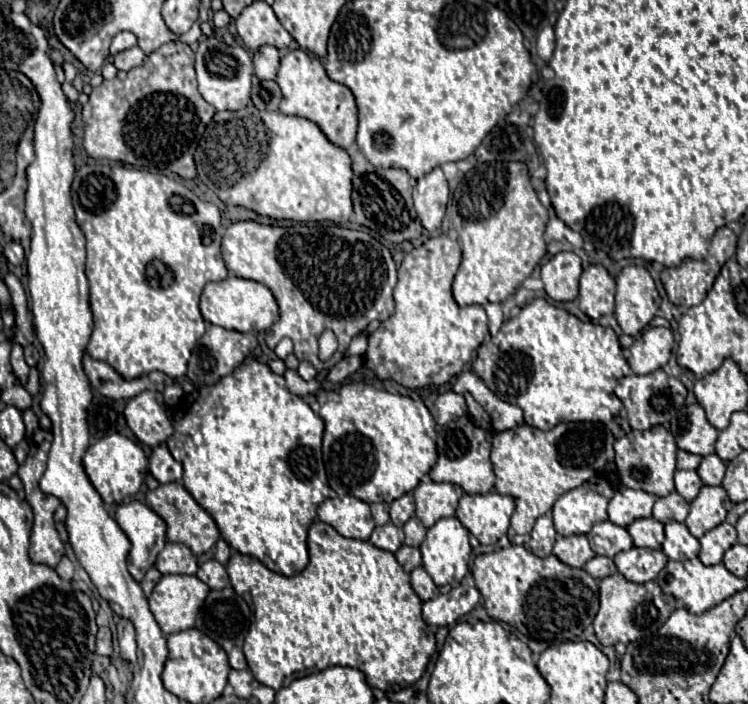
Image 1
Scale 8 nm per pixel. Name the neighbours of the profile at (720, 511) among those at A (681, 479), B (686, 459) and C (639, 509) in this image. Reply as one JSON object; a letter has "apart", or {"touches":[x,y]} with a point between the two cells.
{"A":{"touches":[697,494]},"B":"apart","C":"apart"}

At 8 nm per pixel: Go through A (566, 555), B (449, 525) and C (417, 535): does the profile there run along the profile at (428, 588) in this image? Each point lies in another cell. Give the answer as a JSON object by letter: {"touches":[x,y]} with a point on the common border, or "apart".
{"A":"apart","B":{"touches":[429,576]},"C":"apart"}

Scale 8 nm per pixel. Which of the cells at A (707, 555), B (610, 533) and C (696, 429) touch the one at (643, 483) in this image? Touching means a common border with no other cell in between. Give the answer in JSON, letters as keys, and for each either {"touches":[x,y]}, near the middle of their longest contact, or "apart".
{"A":"apart","B":"apart","C":{"touches":[673,438]}}

